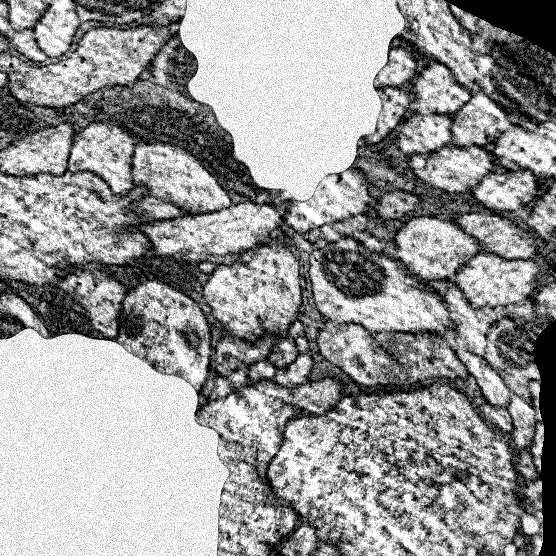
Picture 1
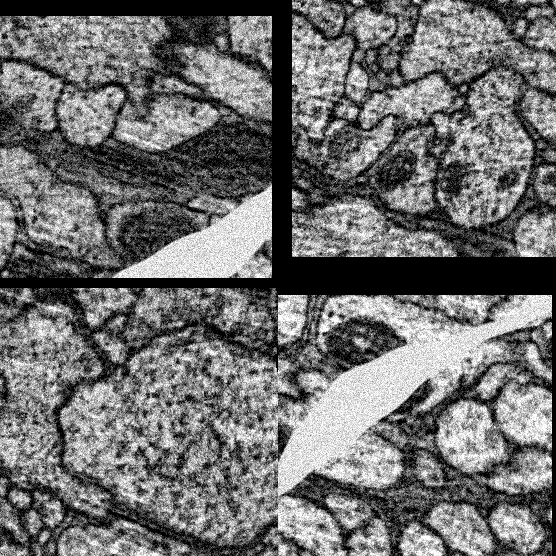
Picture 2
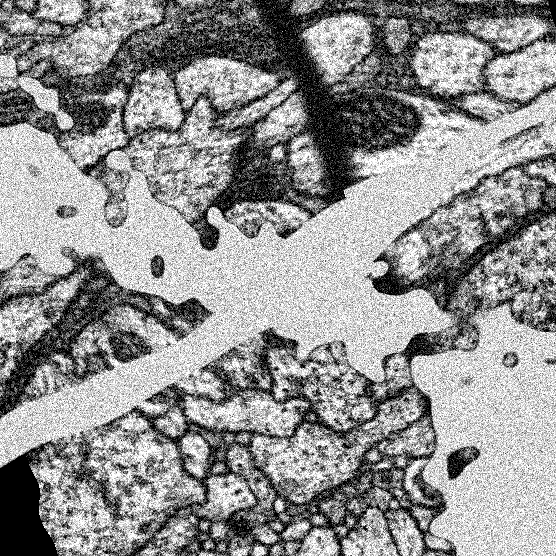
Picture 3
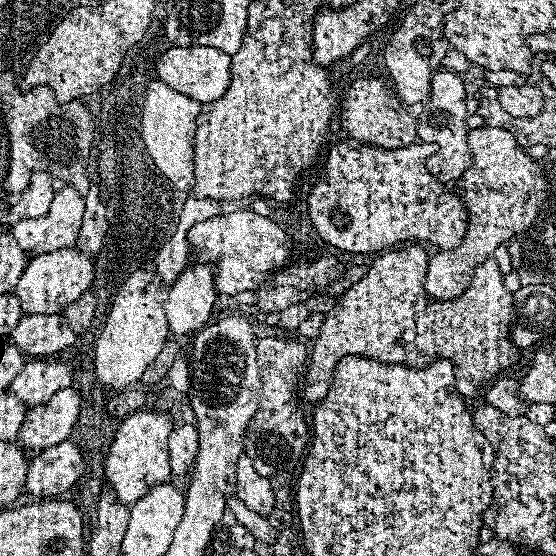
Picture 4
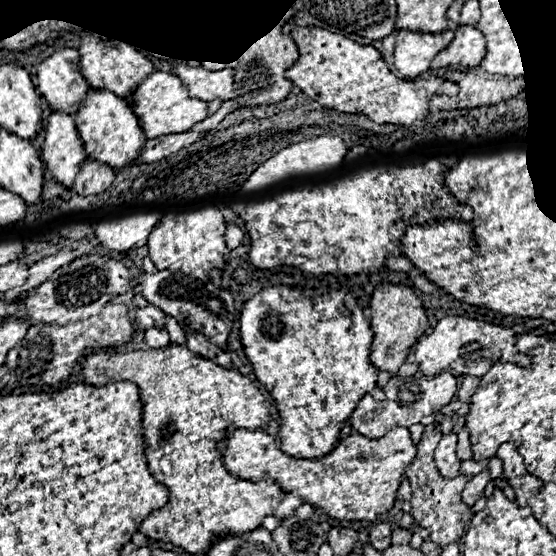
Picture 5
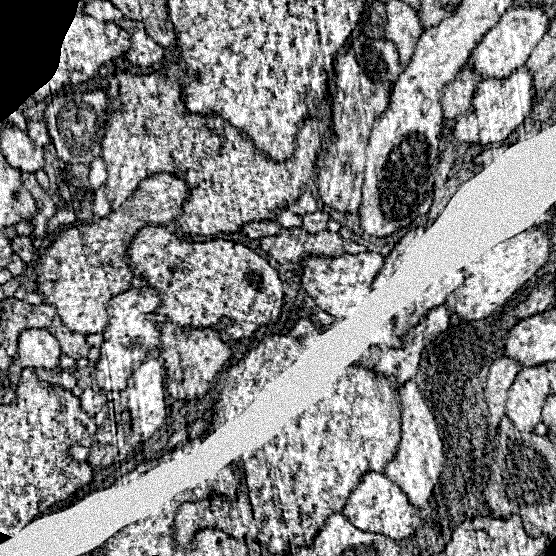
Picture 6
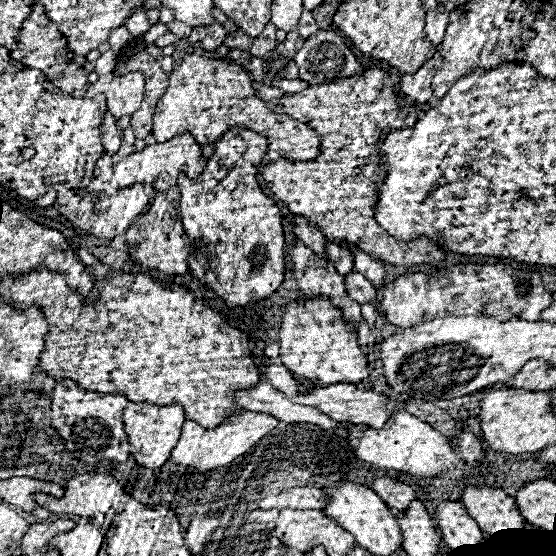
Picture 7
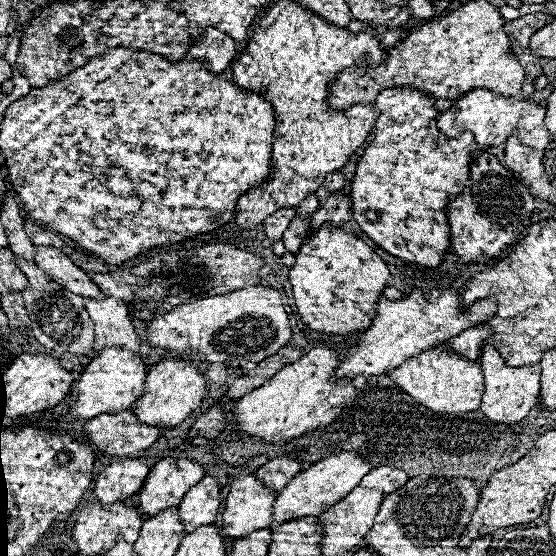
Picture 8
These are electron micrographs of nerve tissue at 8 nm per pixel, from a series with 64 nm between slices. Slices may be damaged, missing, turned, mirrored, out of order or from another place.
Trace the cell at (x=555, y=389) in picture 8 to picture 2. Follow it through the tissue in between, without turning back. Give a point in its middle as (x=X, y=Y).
(x=29, y=94)

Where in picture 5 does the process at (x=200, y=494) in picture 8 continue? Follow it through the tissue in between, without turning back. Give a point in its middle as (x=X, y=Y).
(x=19, y=165)

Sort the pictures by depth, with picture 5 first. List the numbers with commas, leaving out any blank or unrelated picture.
5, 4, 6, 7, 3, 2, 1, 8

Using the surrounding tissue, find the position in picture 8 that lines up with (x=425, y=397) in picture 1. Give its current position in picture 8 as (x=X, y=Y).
(x=131, y=242)

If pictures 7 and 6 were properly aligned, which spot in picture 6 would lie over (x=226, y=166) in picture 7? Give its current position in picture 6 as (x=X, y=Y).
(x=160, y=267)

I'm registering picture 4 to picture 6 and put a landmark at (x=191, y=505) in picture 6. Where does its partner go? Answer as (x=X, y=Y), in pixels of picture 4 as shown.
(x=356, y=2)

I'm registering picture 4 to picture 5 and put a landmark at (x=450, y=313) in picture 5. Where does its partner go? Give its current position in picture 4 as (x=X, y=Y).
(x=381, y=52)

